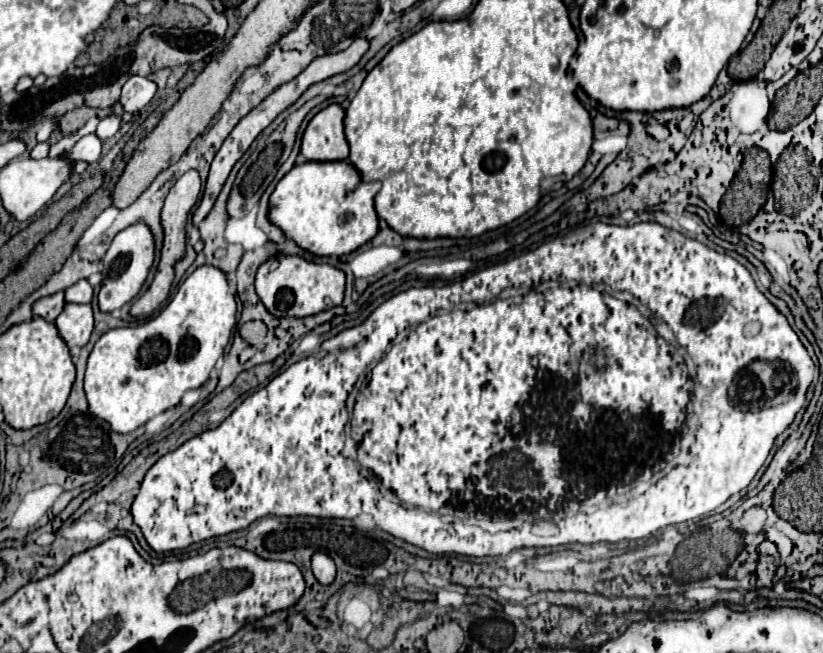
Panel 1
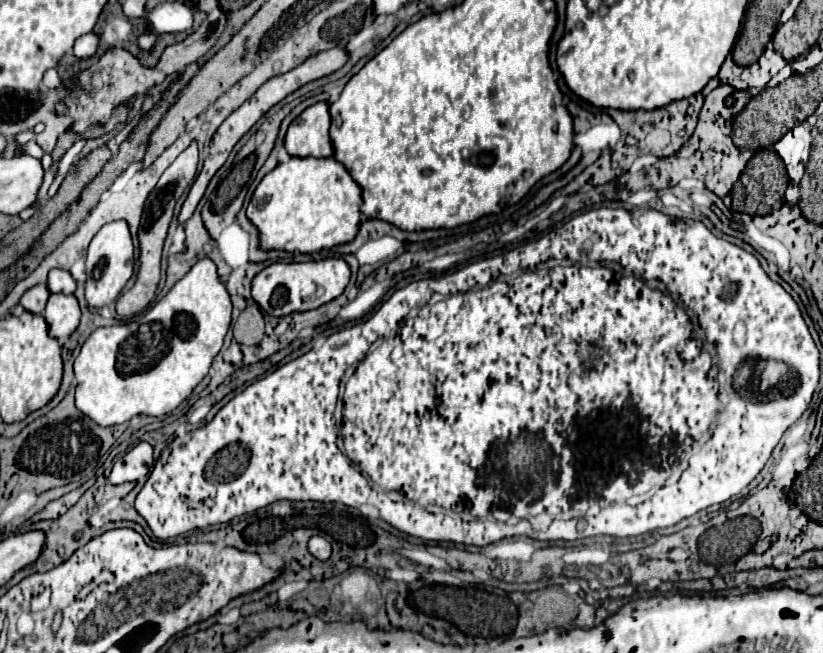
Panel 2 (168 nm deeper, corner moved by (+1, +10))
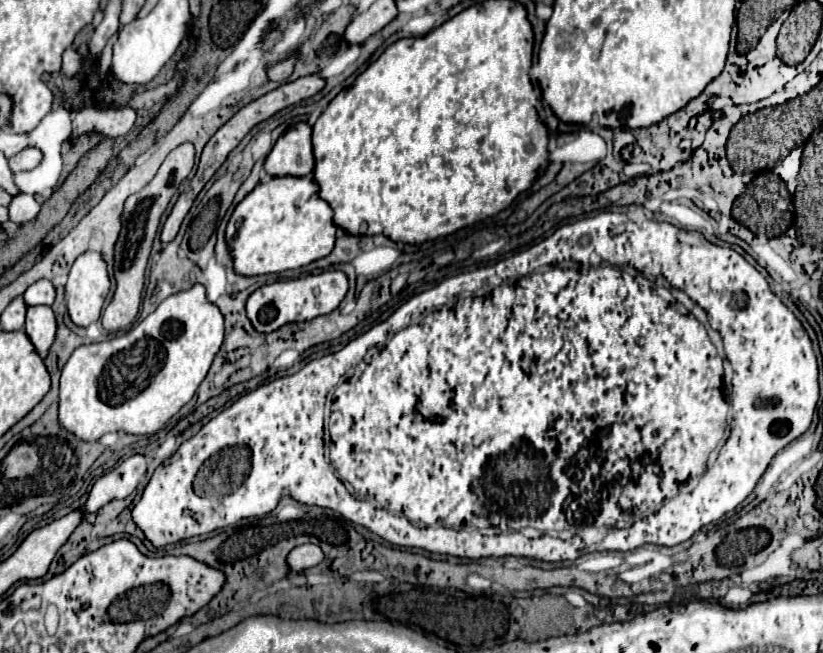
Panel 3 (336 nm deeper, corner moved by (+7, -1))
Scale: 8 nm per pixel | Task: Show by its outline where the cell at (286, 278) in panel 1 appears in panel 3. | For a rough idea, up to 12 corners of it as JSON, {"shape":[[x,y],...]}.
{"shape":[[343,271],[255,289],[247,317],[259,333],[339,307]]}

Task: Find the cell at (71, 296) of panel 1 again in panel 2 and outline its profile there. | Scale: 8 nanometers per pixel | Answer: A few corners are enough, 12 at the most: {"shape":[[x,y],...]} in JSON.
{"shape":[[67,270],[47,276],[49,292],[73,294],[77,284]]}

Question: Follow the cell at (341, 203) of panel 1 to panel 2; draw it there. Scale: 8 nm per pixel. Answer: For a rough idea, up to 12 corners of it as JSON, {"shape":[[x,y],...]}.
{"shape":[[289,158],[245,214],[263,250],[351,242],[361,188],[335,158]]}

